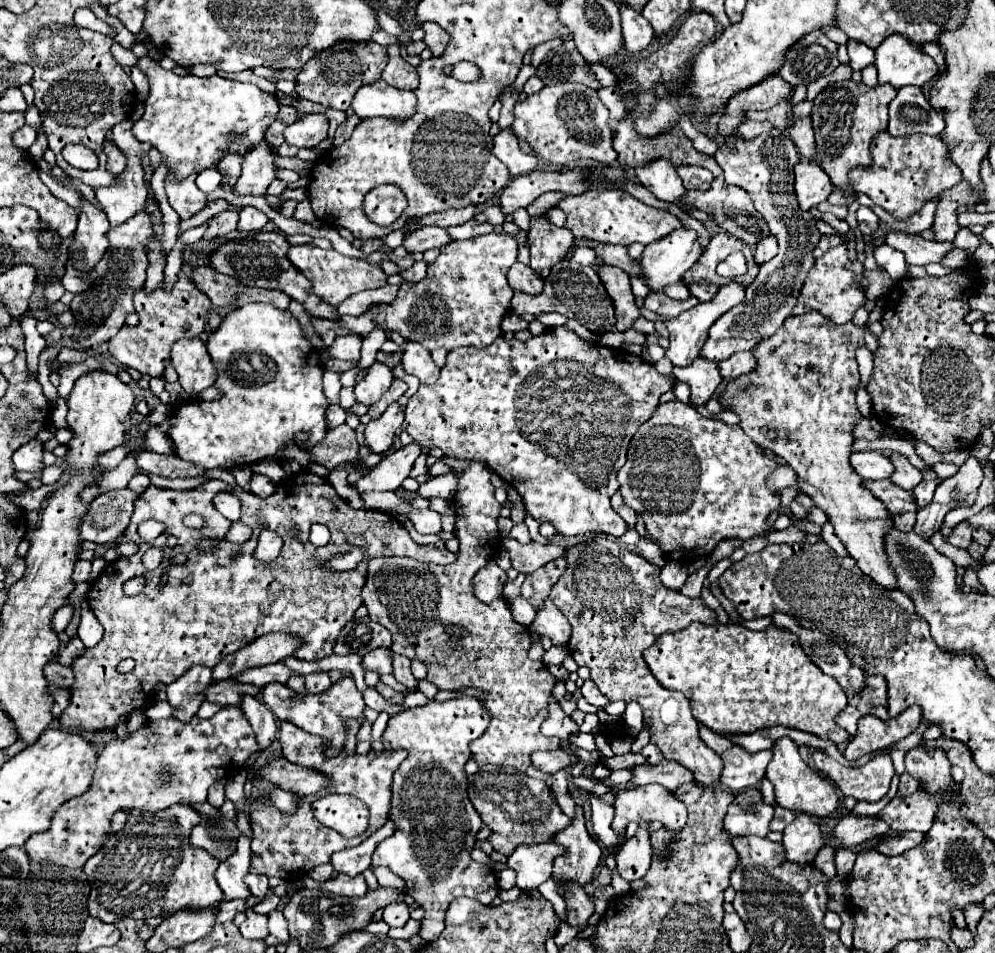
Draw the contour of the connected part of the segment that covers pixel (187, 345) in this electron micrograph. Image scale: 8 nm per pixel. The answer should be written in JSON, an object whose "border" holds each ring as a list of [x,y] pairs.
{"border":[[[178,340],[172,348],[172,364],[180,376],[186,394],[200,394],[218,378],[216,368],[206,352],[202,340]]]}

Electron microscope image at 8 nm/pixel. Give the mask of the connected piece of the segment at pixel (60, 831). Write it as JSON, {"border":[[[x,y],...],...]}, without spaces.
{"border":[[[234,706],[220,710],[216,716],[208,720],[202,720],[196,716],[190,724],[182,724],[174,718],[154,720],[154,722],[146,720],[146,724],[136,734],[128,734],[124,742],[120,738],[114,738],[110,744],[106,744],[104,752],[98,756],[90,790],[62,804],[62,808],[58,808],[58,812],[54,814],[50,830],[30,836],[30,840],[24,844],[24,850],[28,858],[34,862],[52,862],[58,866],[82,870],[86,860],[94,856],[98,848],[102,848],[102,844],[106,844],[106,842],[100,842],[100,838],[106,838],[110,834],[110,818],[114,816],[116,810],[130,808],[130,810],[142,810],[142,812],[156,812],[156,810],[168,808],[170,804],[206,802],[208,788],[216,780],[232,774],[234,768],[240,770],[254,752],[258,752],[258,742],[254,740],[254,732],[248,720],[244,718],[242,710]]]}

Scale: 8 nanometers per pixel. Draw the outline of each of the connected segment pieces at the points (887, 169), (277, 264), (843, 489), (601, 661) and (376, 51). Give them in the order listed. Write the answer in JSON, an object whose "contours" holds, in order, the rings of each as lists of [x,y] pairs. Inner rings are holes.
{"contours":[[[[888,132],[878,134],[870,146],[874,164],[870,168],[854,168],[850,172],[852,188],[858,194],[866,194],[874,204],[882,206],[898,220],[908,220],[928,200],[934,200],[942,190],[952,188],[962,176],[950,160],[946,160],[946,144],[938,136],[912,134],[904,138],[892,138]]],[[[278,234],[278,240],[270,240],[266,238],[264,242],[258,240],[240,240],[240,242],[228,242],[224,244],[218,252],[212,254],[210,258],[210,266],[226,276],[236,278],[240,284],[244,286],[256,286],[256,288],[268,288],[268,290],[280,290],[286,296],[290,296],[292,300],[300,302],[308,314],[316,316],[316,318],[326,318],[326,320],[338,320],[340,314],[334,306],[326,304],[320,296],[314,294],[314,290],[310,290],[310,280],[286,258],[290,244],[286,242],[284,234]]],[[[810,312],[810,316],[790,316],[786,324],[780,328],[780,338],[768,338],[754,348],[754,356],[758,360],[758,368],[746,376],[740,376],[728,383],[722,404],[732,406],[732,412],[740,416],[742,430],[762,448],[774,450],[778,456],[786,460],[788,466],[798,476],[798,488],[806,492],[818,508],[822,508],[834,526],[834,534],[846,546],[848,554],[856,560],[858,568],[868,574],[882,588],[896,590],[896,574],[888,564],[884,536],[890,532],[892,516],[888,508],[872,496],[870,490],[862,486],[862,478],[854,474],[850,466],[852,454],[852,428],[862,418],[856,406],[856,388],[860,382],[860,374],[856,370],[854,350],[864,342],[864,328],[854,326],[852,322],[834,324],[828,322],[818,312]],[[766,430],[774,430],[778,434],[776,440],[766,438]]],[[[598,536],[590,542],[578,544],[566,552],[568,566],[564,574],[560,576],[558,584],[552,588],[550,600],[556,604],[556,608],[568,618],[572,626],[572,638],[568,644],[568,652],[576,660],[578,666],[590,668],[590,680],[598,686],[598,690],[608,700],[622,700],[622,702],[638,702],[644,710],[644,726],[650,728],[650,742],[656,744],[666,760],[680,762],[688,770],[694,772],[696,782],[702,782],[704,786],[718,784],[718,776],[722,770],[722,758],[710,750],[698,736],[698,722],[694,720],[690,712],[688,700],[674,690],[662,688],[658,680],[654,680],[648,664],[642,658],[642,650],[652,646],[656,638],[664,632],[676,632],[688,628],[692,622],[702,624],[714,624],[716,612],[710,610],[702,598],[688,598],[680,592],[668,590],[660,582],[660,568],[646,562],[640,554],[626,550],[620,546],[616,538]]],[[[376,42],[370,44],[340,44],[334,48],[328,48],[314,60],[308,60],[306,66],[296,76],[296,94],[300,98],[318,102],[326,108],[334,110],[348,110],[350,102],[360,86],[372,84],[380,80],[382,70],[388,64],[388,54],[384,46],[378,46]]]]}

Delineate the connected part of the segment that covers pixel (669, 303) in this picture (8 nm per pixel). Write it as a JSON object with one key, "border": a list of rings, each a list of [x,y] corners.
{"border":[[[650,292],[644,299],[644,308],[656,312],[658,316],[668,316],[668,318],[676,318],[680,312],[690,310],[696,304],[698,304],[698,298],[670,300],[668,296],[661,292]]]}

